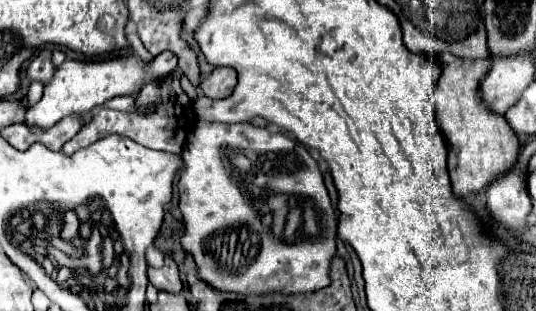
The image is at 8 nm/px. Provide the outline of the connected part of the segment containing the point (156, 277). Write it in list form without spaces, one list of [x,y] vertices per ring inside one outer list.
[[[165,257],[165,265],[161,269],[149,267],[147,275],[149,275],[149,281],[159,291],[167,291],[167,293],[173,293],[173,295],[183,293],[183,283],[181,283],[181,277],[179,277],[179,269],[177,269],[177,263],[171,257]]]

